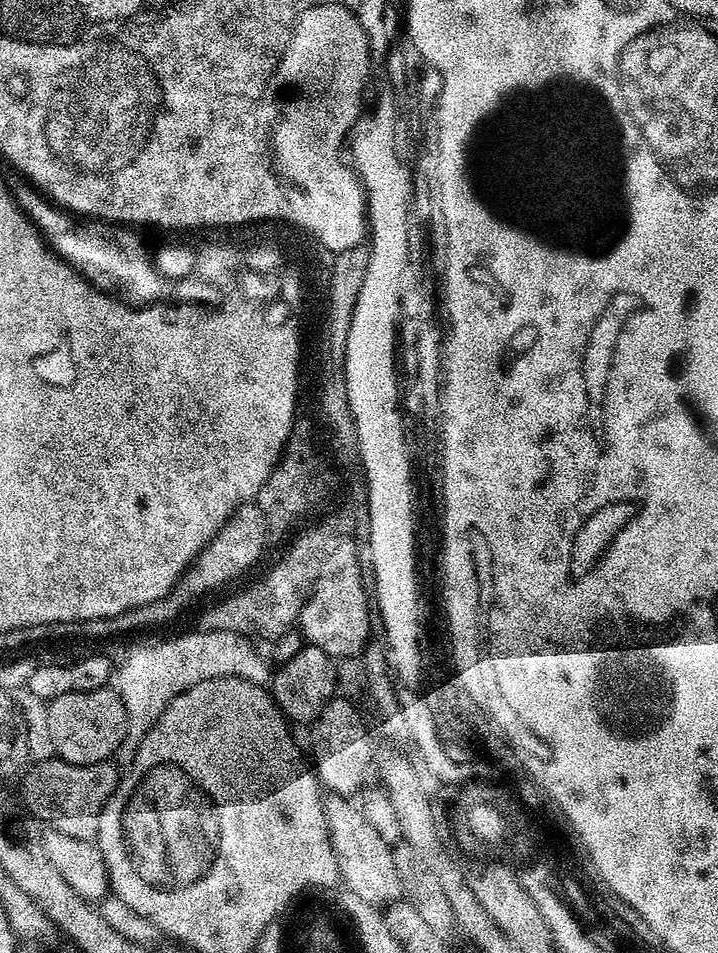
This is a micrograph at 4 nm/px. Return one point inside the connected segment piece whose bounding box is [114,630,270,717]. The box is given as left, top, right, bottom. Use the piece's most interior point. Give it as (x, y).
(147, 676)

